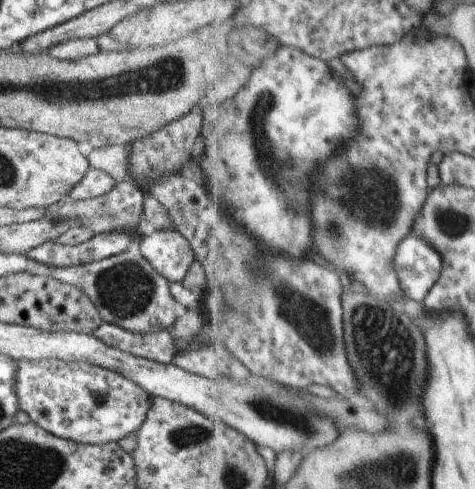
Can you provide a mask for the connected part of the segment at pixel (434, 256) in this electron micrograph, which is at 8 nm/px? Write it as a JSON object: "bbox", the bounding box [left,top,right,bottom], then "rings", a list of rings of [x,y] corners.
{"bbox":[393,230,444,303],"rings":[[[414,230],[399,244],[393,260],[405,294],[422,303],[442,278],[444,265],[443,256]]]}

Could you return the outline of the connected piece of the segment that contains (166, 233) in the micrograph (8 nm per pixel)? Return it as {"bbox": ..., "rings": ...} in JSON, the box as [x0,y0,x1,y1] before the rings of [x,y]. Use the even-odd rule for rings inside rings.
{"bbox":[139,229,195,282],"rings":[[[172,229],[156,230],[139,240],[139,251],[169,282],[181,282],[195,256],[183,234]]]}

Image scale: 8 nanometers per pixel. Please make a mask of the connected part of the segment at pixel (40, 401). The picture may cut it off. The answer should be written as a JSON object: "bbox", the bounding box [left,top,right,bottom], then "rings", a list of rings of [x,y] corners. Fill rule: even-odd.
{"bbox":[15,357,151,445],"rings":[[[48,357],[16,362],[15,391],[19,410],[61,439],[81,445],[117,443],[140,428],[151,407],[150,395],[135,382],[91,362]]]}

